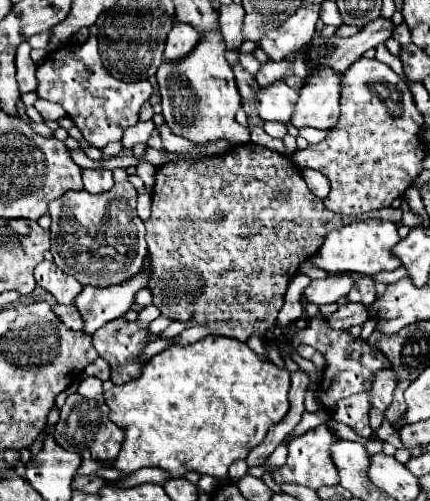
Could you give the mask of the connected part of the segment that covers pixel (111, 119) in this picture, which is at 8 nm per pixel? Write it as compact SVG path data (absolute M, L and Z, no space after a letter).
M90 27L92 35L80 47L72 47L70 51L56 51L44 59L36 77L38 77L38 97L60 103L68 117L82 131L84 139L96 149L106 147L112 141L122 141L122 133L138 123L138 111L142 103L146 103L152 95L152 85L148 81L124 83L102 67L98 55L98 27Z

